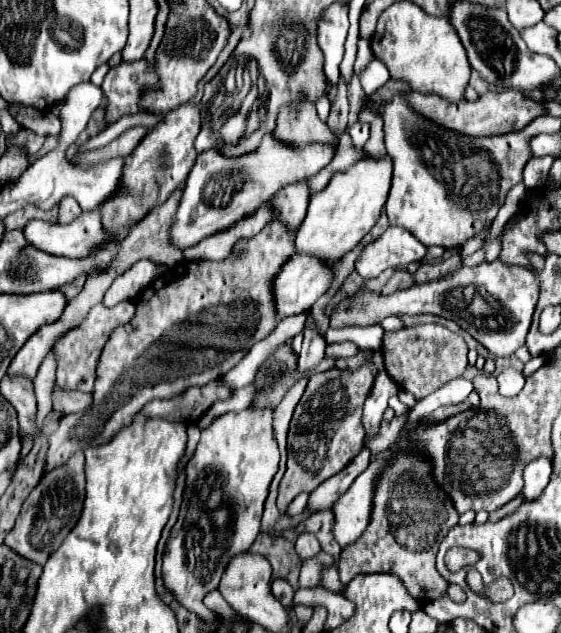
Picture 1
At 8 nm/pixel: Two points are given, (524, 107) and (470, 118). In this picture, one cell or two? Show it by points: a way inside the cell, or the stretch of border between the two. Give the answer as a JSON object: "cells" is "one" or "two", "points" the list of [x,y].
{"cells":"one","points":[[497,111]]}

